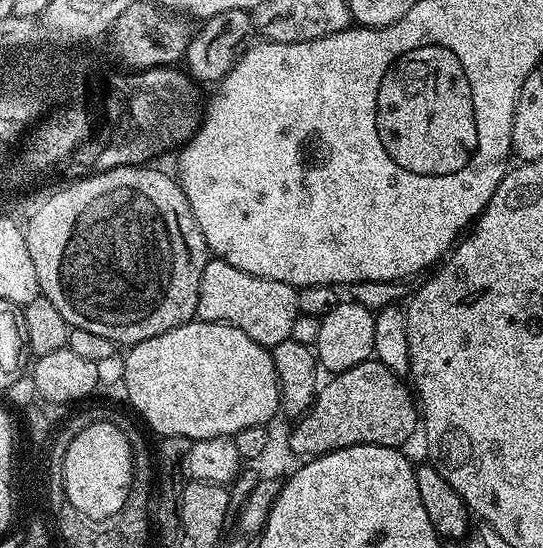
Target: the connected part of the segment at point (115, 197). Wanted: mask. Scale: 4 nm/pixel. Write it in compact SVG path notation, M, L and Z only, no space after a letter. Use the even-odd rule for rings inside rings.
M121 165L103 173L95 172L77 180L71 180L64 185L58 197L54 197L50 204L28 221L26 231L28 255L32 255L32 267L36 267L36 279L41 296L52 299L56 311L64 315L64 319L71 327L93 331L95 335L104 335L104 339L122 347L135 345L144 339L152 339L156 335L164 335L164 331L172 331L172 327L180 327L184 323L195 320L198 311L200 275L204 275L204 267L208 260L206 240L196 223L196 215L192 215L192 207L184 195L181 184L175 178L173 181L168 174L150 168L154 167Z

